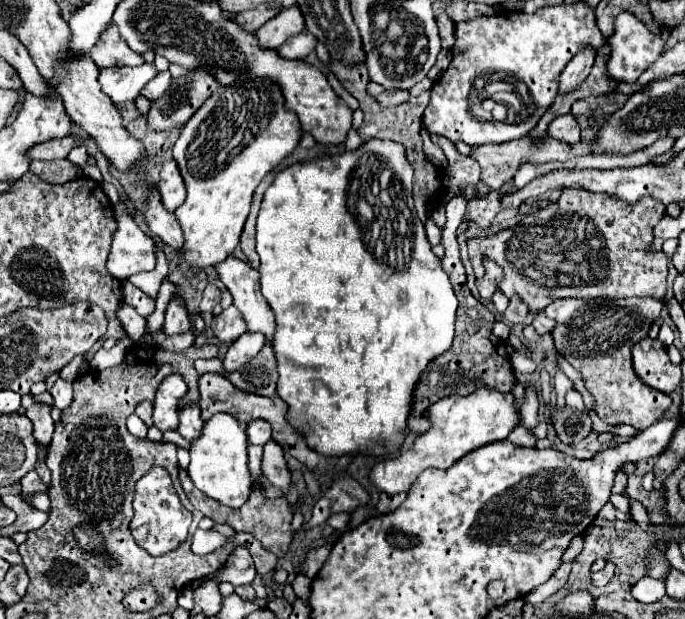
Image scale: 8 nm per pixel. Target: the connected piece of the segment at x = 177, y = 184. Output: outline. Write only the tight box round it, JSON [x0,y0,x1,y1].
[158,161,186,211]

